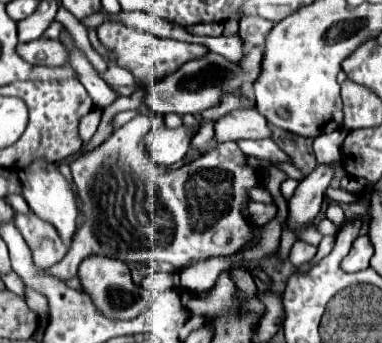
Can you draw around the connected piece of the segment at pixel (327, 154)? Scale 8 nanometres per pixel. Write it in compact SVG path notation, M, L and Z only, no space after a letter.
M335 129L327 135L319 135L315 137L315 155L317 155L317 161L333 161L333 159L339 159L341 157L341 145L347 137L347 131L345 129Z

